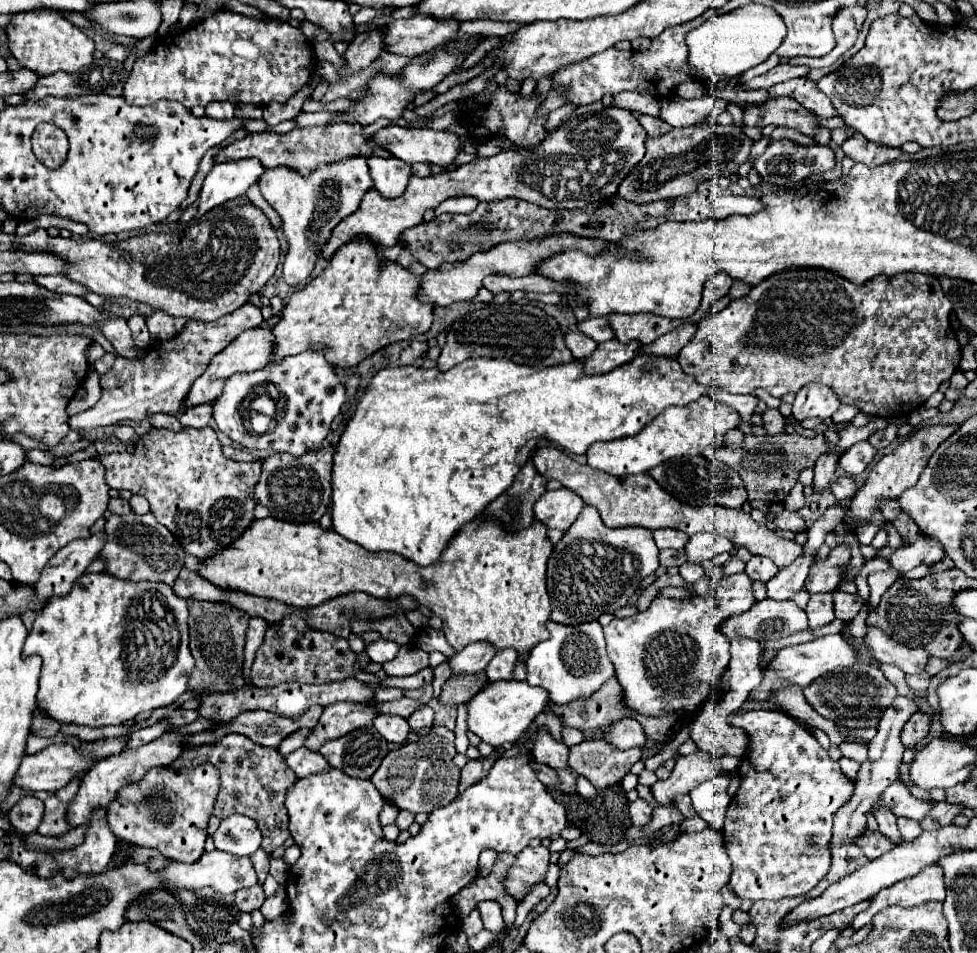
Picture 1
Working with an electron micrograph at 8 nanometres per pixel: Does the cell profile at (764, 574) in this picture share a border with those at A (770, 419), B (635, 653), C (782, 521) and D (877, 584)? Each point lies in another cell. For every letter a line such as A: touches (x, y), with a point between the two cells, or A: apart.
A: apart
B: touches (748, 575)
C: apart
D: apart

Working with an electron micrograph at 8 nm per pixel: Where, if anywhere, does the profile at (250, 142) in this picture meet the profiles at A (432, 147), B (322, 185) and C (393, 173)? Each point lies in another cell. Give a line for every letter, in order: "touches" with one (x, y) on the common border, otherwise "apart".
A: touches (377, 143)
B: touches (317, 168)
C: touches (378, 157)

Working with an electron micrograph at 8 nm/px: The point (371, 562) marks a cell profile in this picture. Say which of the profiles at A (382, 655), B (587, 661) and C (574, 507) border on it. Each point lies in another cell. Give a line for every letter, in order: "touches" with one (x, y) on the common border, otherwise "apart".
A: apart
B: touches (546, 639)
C: touches (540, 523)

